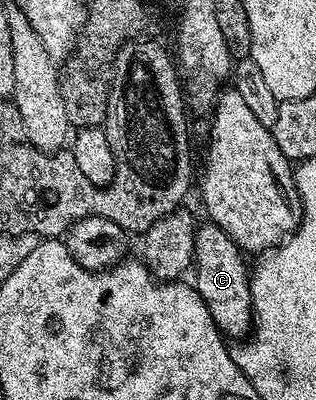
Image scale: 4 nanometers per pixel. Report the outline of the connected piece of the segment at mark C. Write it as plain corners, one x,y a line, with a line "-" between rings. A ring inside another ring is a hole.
205,221
194,233
194,255
191,266
192,282
199,297
207,305
222,336
233,341
241,341
253,330
253,302
251,301
250,264
245,264
246,256
235,241
219,225

